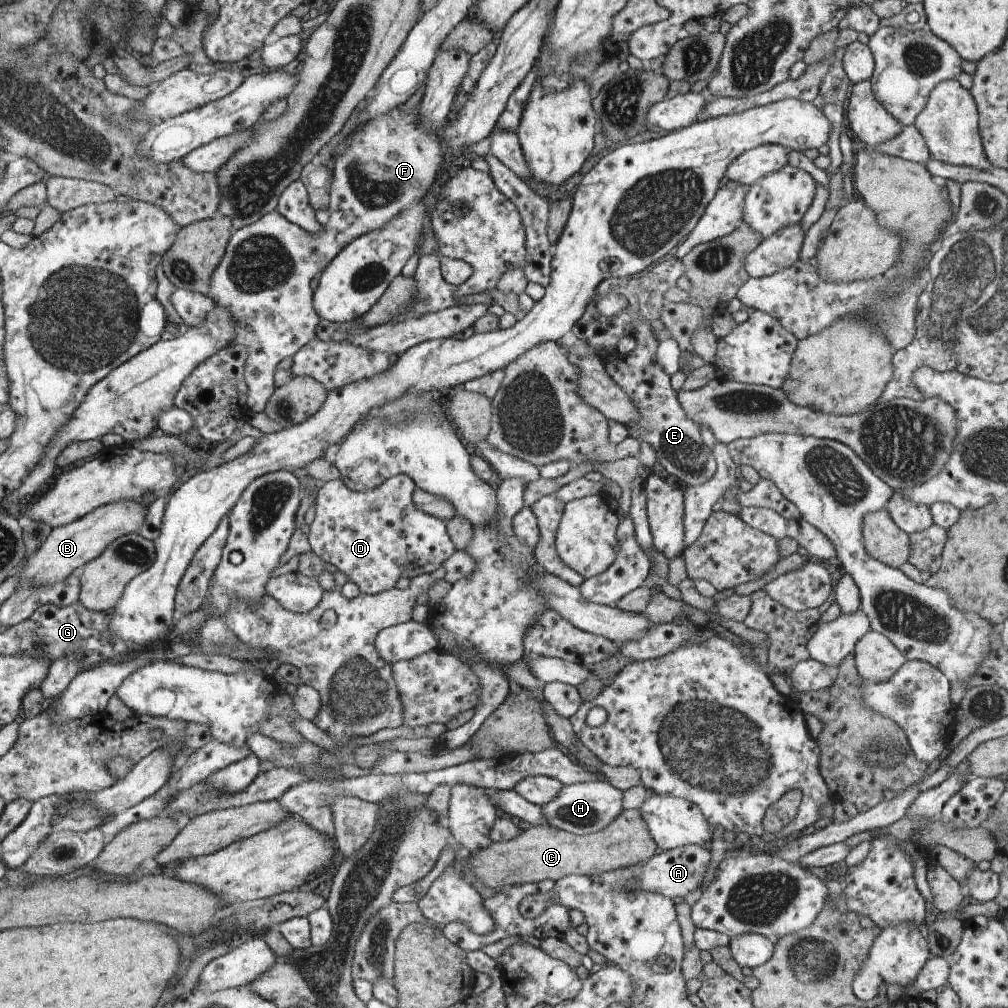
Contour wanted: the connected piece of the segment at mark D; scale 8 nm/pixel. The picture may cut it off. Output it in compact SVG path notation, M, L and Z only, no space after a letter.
M405 474L389 478L374 490L353 491L340 479L321 483L315 500L315 518L307 535L311 551L324 562L334 564L364 594L375 595L393 589L400 577L411 580L440 568L455 553L455 544L445 521L428 514L414 502L418 483Z

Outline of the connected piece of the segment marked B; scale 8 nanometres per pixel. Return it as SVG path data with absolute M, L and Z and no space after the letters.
M132 499L114 501L99 506L77 521L54 527L39 550L24 563L19 575L20 584L53 585L66 580L73 572L79 572L87 562L100 557L118 537L136 533L144 522L147 509L148 506Z

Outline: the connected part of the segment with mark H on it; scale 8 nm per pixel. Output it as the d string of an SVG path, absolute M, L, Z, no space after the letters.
M604 781L564 785L554 800L542 806L547 824L575 835L589 835L606 828L623 810L622 791Z

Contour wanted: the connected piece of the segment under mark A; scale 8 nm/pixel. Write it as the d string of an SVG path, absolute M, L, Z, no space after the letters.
M700 845L676 847L649 858L644 863L644 866L640 868L637 880L633 881L630 886L632 890L640 889L651 893L658 893L671 899L684 898L686 894L694 892L698 886L701 886L710 860L712 860L710 850Z

